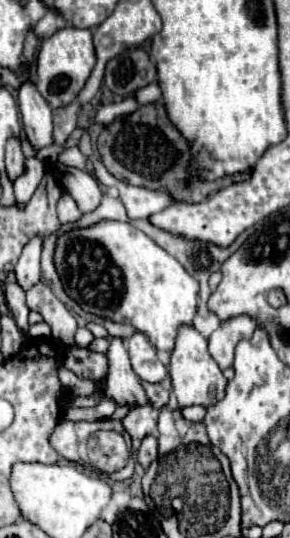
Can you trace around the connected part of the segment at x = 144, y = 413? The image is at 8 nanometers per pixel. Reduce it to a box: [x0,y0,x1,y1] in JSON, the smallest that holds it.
[123,404,159,440]

